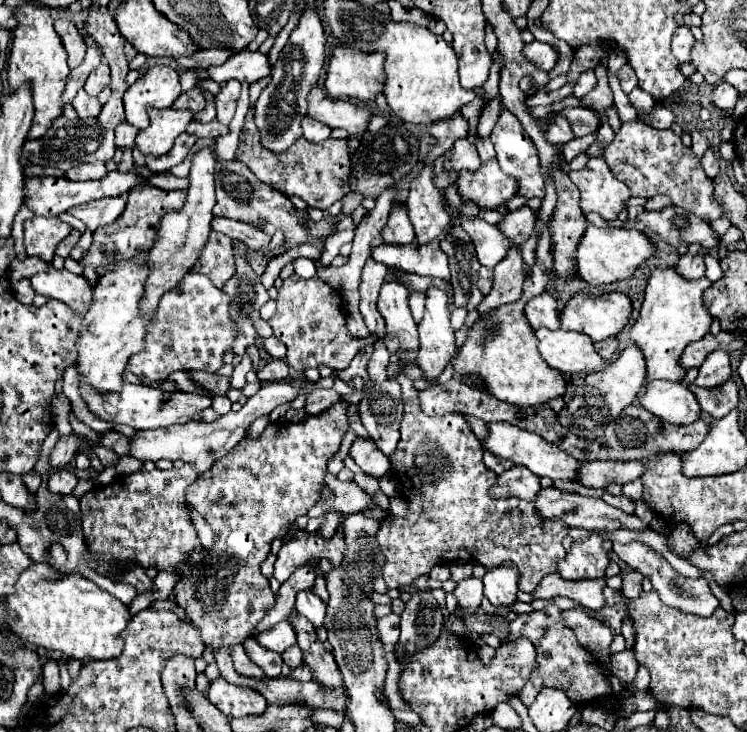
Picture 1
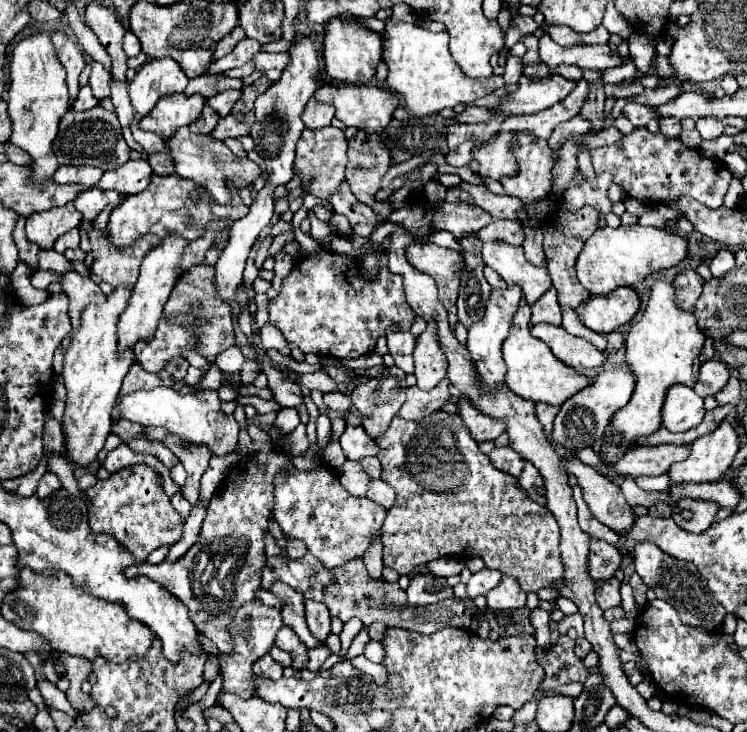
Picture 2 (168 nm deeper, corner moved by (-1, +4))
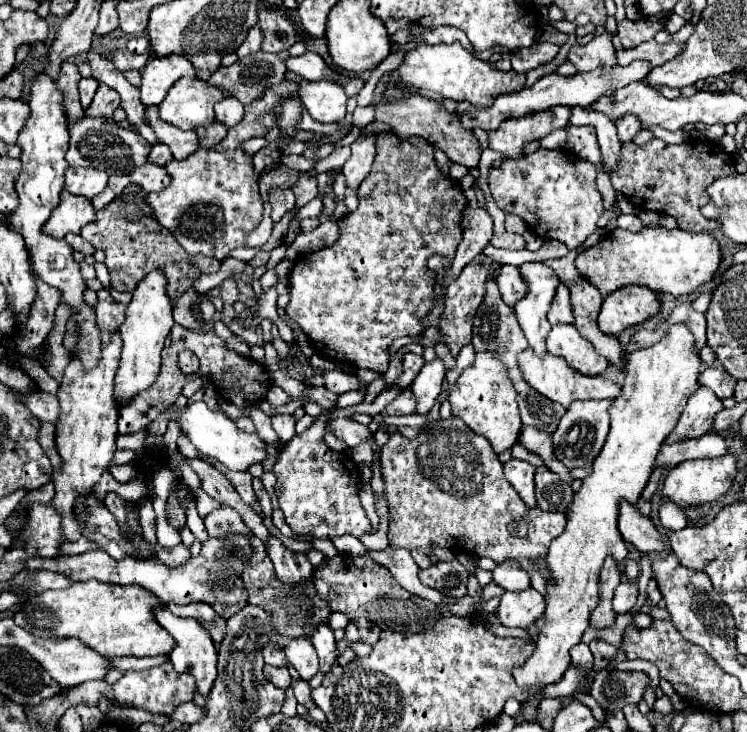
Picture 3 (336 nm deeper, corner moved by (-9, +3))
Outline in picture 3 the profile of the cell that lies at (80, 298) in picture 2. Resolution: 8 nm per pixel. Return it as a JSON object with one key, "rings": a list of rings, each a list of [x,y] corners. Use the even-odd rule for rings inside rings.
{"rings":[[[103,288],[97,292],[99,300],[97,300],[97,326],[101,330],[101,340],[103,344],[109,344],[111,334],[115,330],[119,330],[119,326],[123,324],[125,318],[125,306],[121,302],[115,302],[109,292]]]}

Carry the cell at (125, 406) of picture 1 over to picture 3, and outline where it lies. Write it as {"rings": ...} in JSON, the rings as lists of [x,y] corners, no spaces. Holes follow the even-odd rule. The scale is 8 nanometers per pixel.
{"rings":[[[203,400],[201,402],[189,402],[183,408],[165,408],[169,410],[171,420],[181,422],[181,432],[193,442],[193,446],[215,460],[219,460],[227,470],[249,470],[251,464],[261,464],[267,460],[267,444],[257,434],[247,434],[235,426],[233,420],[229,420],[221,408],[211,410]]]}

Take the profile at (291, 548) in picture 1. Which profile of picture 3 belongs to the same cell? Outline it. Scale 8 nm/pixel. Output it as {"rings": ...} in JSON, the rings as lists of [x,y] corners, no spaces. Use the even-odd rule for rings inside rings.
{"rings":[[[323,410],[313,424],[303,432],[303,434],[295,434],[293,440],[283,448],[283,452],[279,454],[273,472],[277,476],[277,484],[279,488],[279,506],[285,514],[285,522],[291,526],[291,530],[295,534],[311,534],[315,538],[333,538],[333,536],[343,536],[343,534],[365,534],[365,530],[369,530],[369,520],[365,516],[365,510],[361,506],[359,500],[359,470],[357,464],[353,462],[353,458],[347,452],[333,452],[323,436],[325,436],[325,426],[329,422],[329,414],[331,410]]]}

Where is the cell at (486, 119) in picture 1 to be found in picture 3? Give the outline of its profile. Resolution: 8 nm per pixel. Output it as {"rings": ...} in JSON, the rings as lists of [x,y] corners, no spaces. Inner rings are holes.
{"rings":[[[535,42],[533,46],[529,48],[523,48],[523,50],[517,50],[511,54],[511,64],[513,64],[513,70],[517,72],[527,72],[531,68],[537,68],[541,64],[547,64],[549,60],[553,60],[557,54],[559,54],[561,46],[557,44],[549,44],[549,42]]]}

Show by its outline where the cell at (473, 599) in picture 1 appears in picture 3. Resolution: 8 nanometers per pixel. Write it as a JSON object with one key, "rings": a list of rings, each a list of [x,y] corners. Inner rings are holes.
{"rings":[[[505,560],[493,570],[493,582],[499,584],[501,588],[513,590],[513,592],[521,592],[531,586],[529,574],[525,570],[521,570],[521,566],[513,560]]]}

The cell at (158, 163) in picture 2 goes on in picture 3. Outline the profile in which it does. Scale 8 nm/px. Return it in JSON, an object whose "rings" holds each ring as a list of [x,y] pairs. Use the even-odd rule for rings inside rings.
{"rings":[[[157,142],[157,144],[153,144],[151,154],[149,154],[149,158],[147,158],[147,160],[149,160],[149,162],[157,162],[159,166],[165,166],[167,162],[171,162],[171,160],[173,160],[173,156],[169,154],[169,148],[167,148],[165,144]]]}

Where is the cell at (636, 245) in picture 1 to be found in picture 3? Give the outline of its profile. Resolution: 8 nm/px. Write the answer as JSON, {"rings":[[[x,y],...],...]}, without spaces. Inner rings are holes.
{"rings":[[[645,226],[637,234],[621,228],[609,232],[597,246],[581,252],[575,258],[575,266],[579,274],[585,276],[603,296],[609,296],[627,284],[645,286],[659,294],[689,296],[699,286],[713,280],[721,258],[719,242],[707,232],[693,234],[679,228],[667,230],[659,226]]]}

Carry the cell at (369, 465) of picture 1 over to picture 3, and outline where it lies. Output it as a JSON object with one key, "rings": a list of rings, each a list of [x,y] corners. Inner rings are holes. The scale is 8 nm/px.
{"rings":[[[333,418],[329,422],[329,426],[331,426],[331,432],[337,438],[341,438],[349,448],[355,448],[361,440],[371,438],[369,428],[359,424],[359,422],[355,422],[355,420],[351,420],[351,418]]]}

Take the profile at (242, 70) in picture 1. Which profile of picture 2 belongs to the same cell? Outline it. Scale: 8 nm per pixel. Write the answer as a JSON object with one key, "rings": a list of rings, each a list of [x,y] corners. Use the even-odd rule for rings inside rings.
{"rings":[[[259,51],[253,55],[253,61],[255,61],[255,69],[263,71],[263,75],[269,77],[271,81],[277,81],[277,77],[281,77],[281,69],[285,69],[285,61],[289,61],[289,53]]]}

